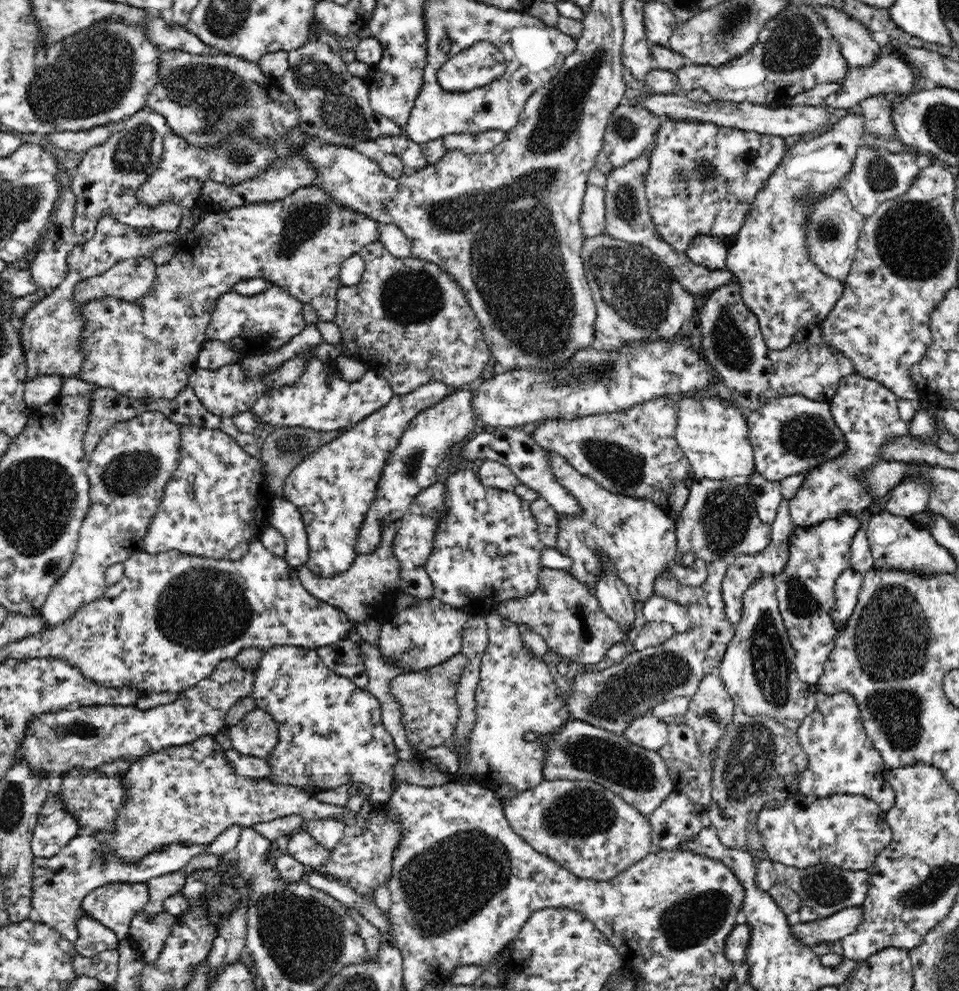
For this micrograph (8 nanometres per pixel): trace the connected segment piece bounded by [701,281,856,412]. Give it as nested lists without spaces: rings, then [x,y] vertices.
[[[738,281],[718,286],[707,293],[701,311],[702,353],[721,377],[723,391],[749,412],[781,395],[805,395],[830,404],[842,380],[856,373],[853,361],[824,343],[820,323],[797,330],[793,341],[780,351],[768,348],[740,290]]]

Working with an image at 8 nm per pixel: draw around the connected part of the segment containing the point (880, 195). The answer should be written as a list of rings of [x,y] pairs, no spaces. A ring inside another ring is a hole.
[[[879,148],[859,149],[853,168],[845,176],[842,187],[856,212],[869,217],[884,201],[898,198],[910,189],[920,174],[916,159],[916,155],[911,152],[890,152]]]

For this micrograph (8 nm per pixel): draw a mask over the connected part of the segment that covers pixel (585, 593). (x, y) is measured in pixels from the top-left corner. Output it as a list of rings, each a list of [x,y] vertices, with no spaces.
[[[544,568],[539,572],[537,578],[538,587],[536,591],[523,598],[512,598],[502,602],[497,606],[500,617],[508,621],[519,624],[527,624],[536,634],[539,634],[546,642],[547,646],[560,656],[564,656],[568,661],[574,661],[583,665],[598,664],[607,654],[607,651],[614,644],[628,643],[628,627],[620,627],[618,623],[608,617],[589,586],[581,584],[576,577],[573,577],[569,571],[554,570],[553,568]]]

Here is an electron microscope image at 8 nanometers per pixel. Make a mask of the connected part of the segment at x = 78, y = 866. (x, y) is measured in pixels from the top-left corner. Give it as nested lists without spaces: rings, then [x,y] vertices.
[[[238,824],[228,826],[210,844],[186,844],[185,842],[166,844],[160,850],[148,852],[136,863],[122,861],[122,858],[115,854],[115,850],[109,844],[96,840],[93,834],[80,833],[71,838],[68,844],[53,857],[35,857],[32,868],[34,900],[31,901],[30,920],[55,928],[64,938],[74,943],[79,935],[77,922],[82,914],[82,898],[88,892],[105,884],[145,883],[151,878],[184,869],[191,858],[199,854],[206,853],[223,857],[224,854],[237,847],[241,828],[242,826],[238,826]]]

